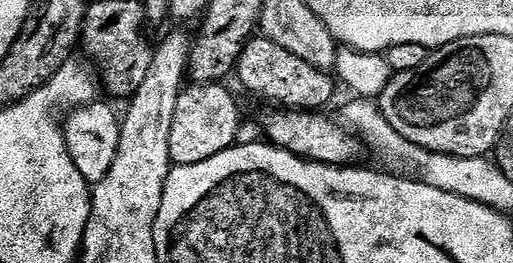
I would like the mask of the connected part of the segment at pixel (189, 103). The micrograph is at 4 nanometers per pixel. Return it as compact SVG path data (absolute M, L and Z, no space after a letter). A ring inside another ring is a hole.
M192 83L180 90L178 103L174 103L174 117L170 123L170 135L168 136L170 159L173 166L202 163L237 144L239 137L236 136L240 133L240 109L236 106L236 101L226 86L227 84L224 83L215 85Z

